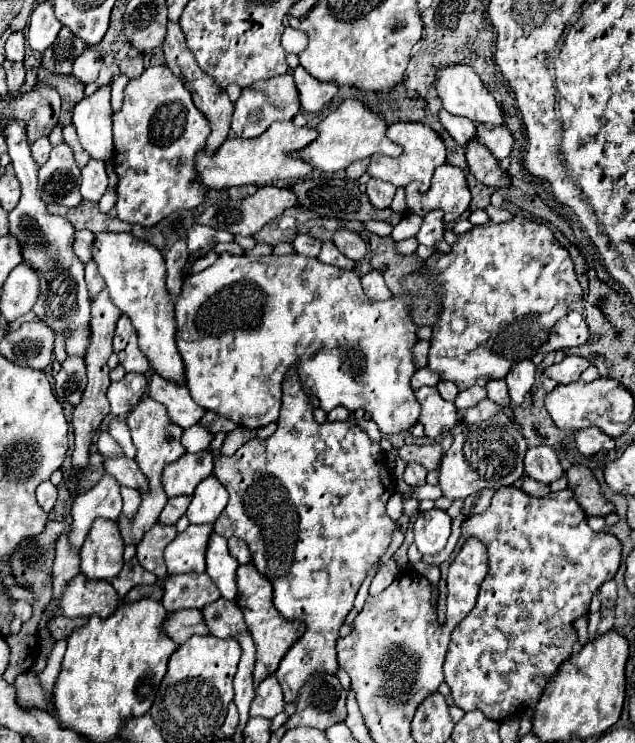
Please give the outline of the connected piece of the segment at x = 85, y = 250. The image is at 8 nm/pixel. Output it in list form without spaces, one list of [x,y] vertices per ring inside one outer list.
[[[77,230],[75,232],[75,254],[83,264],[91,260],[91,242],[93,242],[93,232],[89,230]]]

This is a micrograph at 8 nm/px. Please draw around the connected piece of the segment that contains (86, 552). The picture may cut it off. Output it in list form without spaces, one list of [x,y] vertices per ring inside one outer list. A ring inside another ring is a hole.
[[[95,520],[81,546],[81,574],[87,580],[111,580],[123,568],[123,538],[115,520]]]

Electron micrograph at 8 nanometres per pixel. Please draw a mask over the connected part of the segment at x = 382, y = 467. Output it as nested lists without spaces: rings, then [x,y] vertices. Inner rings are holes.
[[[289,368],[283,380],[283,406],[275,434],[265,440],[249,440],[233,456],[219,454],[213,470],[229,492],[229,504],[213,524],[215,532],[223,538],[235,536],[247,542],[257,572],[273,586],[273,604],[279,614],[285,620],[301,620],[307,626],[305,634],[291,646],[275,672],[285,702],[295,702],[299,688],[315,670],[337,672],[335,642],[339,628],[353,608],[361,582],[387,552],[397,528],[385,512],[387,500],[395,494],[395,482],[379,442],[371,442],[367,432],[351,420],[317,424],[313,420],[316,407],[319,407],[317,399],[307,396],[301,388],[299,370]]]

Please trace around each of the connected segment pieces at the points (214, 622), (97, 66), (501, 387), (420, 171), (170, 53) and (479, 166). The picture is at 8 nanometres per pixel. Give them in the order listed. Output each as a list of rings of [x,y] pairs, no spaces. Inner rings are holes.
[[[219,598],[213,604],[207,604],[203,610],[205,624],[213,636],[235,636],[235,632],[245,632],[247,626],[243,622],[243,612],[237,602],[227,602]]]
[[[85,48],[85,52],[81,56],[77,56],[77,60],[73,62],[73,76],[77,80],[81,80],[83,84],[89,84],[89,82],[95,82],[97,80],[97,74],[101,70],[103,62],[101,62],[101,56],[91,50],[91,48]]]
[[[489,380],[489,384],[485,384],[487,390],[487,398],[501,404],[503,408],[509,406],[509,394],[507,394],[507,384],[505,380]]]
[[[399,122],[399,124],[391,124],[387,128],[387,138],[395,140],[395,144],[399,144],[403,148],[403,154],[397,158],[389,158],[389,156],[381,156],[381,154],[371,156],[371,164],[367,168],[367,174],[371,178],[391,182],[393,186],[407,186],[409,182],[419,182],[421,184],[419,192],[427,192],[431,186],[431,176],[433,176],[435,168],[445,164],[445,144],[439,138],[439,134],[419,122],[417,124]]]
[[[169,22],[167,24],[167,38],[163,42],[163,54],[165,54],[165,62],[167,62],[167,68],[171,68],[174,75],[181,78],[185,82],[185,86],[189,88],[191,96],[193,96],[193,102],[197,106],[197,110],[201,110],[209,124],[211,124],[211,134],[207,138],[207,150],[209,154],[213,154],[223,142],[225,138],[229,136],[229,124],[231,124],[231,114],[233,114],[233,104],[227,96],[227,92],[217,86],[195,62],[193,54],[185,48],[185,42],[183,42],[183,32],[181,32],[181,26],[177,22]]]
[[[471,140],[465,146],[465,158],[467,158],[469,172],[475,176],[477,182],[491,188],[503,188],[509,184],[509,176],[499,168],[493,154],[477,140]]]

